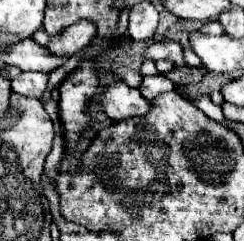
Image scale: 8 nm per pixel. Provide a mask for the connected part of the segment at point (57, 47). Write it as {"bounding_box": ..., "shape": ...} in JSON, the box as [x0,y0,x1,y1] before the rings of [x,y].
{"bounding_box":[33,21,95,57],"shape":[[[81,21],[75,23],[73,27],[67,27],[61,35],[45,35],[45,31],[37,31],[33,35],[33,41],[41,47],[45,47],[49,53],[57,55],[57,57],[73,57],[75,53],[79,53],[85,45],[91,43],[91,39],[95,37],[95,29],[93,23],[89,21]]]}

